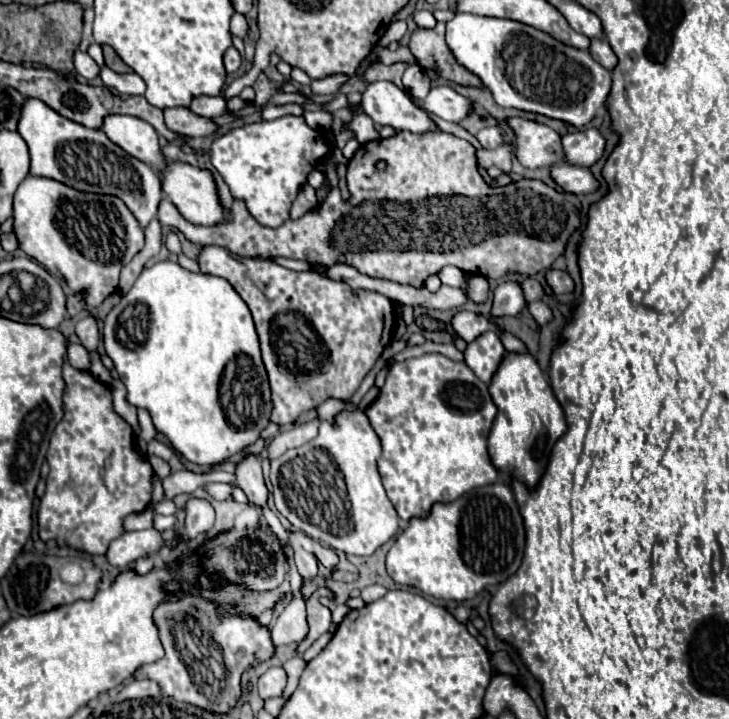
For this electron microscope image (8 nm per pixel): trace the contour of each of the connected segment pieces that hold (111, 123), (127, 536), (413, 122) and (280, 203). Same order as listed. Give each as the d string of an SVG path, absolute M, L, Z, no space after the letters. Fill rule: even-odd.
M108 114L104 116L100 130L116 146L126 150L130 156L150 164L154 170L160 170L166 166L166 158L162 156L160 142L158 142L158 134L148 122L136 116Z
M154 528L140 530L140 532L124 532L122 536L110 542L104 556L112 566L118 566L124 570L130 564L134 564L140 556L156 554L162 544L164 542Z
M372 82L362 92L360 108L382 126L392 126L396 130L426 132L436 130L428 112L418 108L410 94L392 82Z
M284 116L234 128L210 146L210 162L228 184L232 196L242 200L248 212L262 224L276 228L288 218L298 190L306 184L308 174L326 158L330 144L320 130L306 126L302 116Z

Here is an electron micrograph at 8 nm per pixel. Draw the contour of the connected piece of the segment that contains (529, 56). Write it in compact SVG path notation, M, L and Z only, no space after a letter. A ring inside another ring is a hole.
M460 14L446 24L446 42L456 60L474 72L504 108L558 118L576 128L590 122L610 92L610 72L586 50L566 46L550 34L502 18Z

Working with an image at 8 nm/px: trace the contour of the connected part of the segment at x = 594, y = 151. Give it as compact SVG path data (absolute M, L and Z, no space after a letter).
M586 128L586 130L576 130L570 134L564 134L560 138L562 152L566 162L578 164L578 166L592 166L598 158L604 154L606 140L596 128Z

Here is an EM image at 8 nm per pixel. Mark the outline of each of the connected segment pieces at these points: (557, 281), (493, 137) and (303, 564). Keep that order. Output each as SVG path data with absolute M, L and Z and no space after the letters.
M550 268L550 270L546 270L544 278L546 278L546 284L552 288L552 294L556 294L556 296L572 292L572 286L574 286L572 278L566 272L562 272L562 270Z
M486 126L486 128L482 128L476 134L476 138L482 144L482 148L496 148L496 146L500 146L504 142L502 130L498 126Z
M295 548L294 562L296 562L296 568L304 580L314 580L318 576L318 560L314 554L310 554L302 548Z

